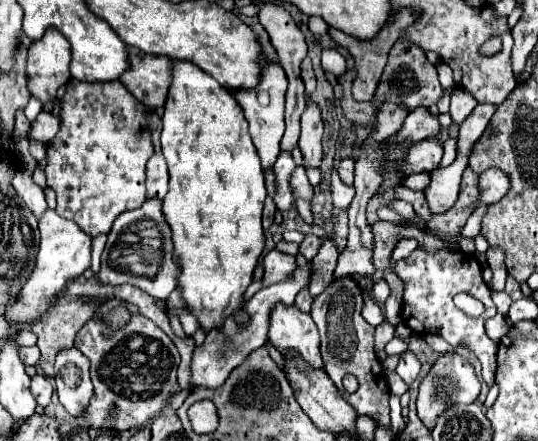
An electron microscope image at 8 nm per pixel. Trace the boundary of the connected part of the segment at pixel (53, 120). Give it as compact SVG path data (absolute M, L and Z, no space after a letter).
M41 111L33 123L33 139L39 139L43 143L53 141L53 137L61 129L61 119L59 115L53 115L49 111Z

